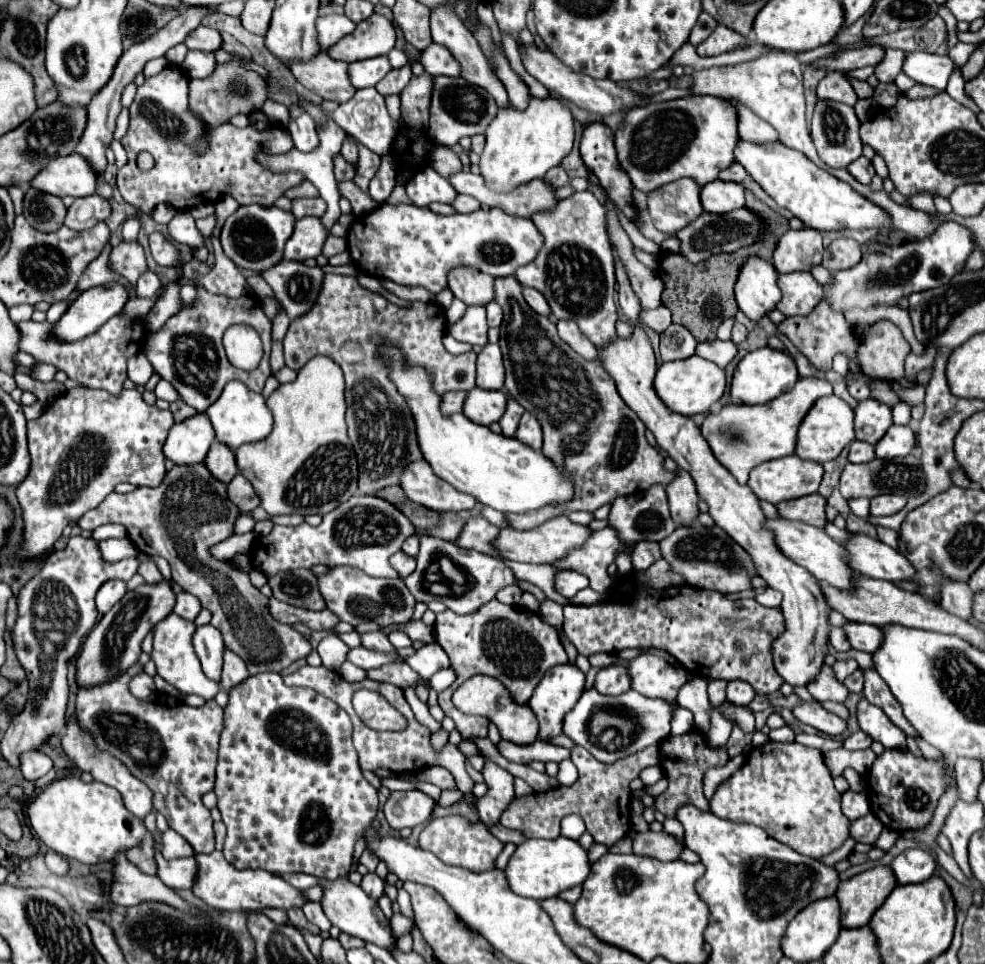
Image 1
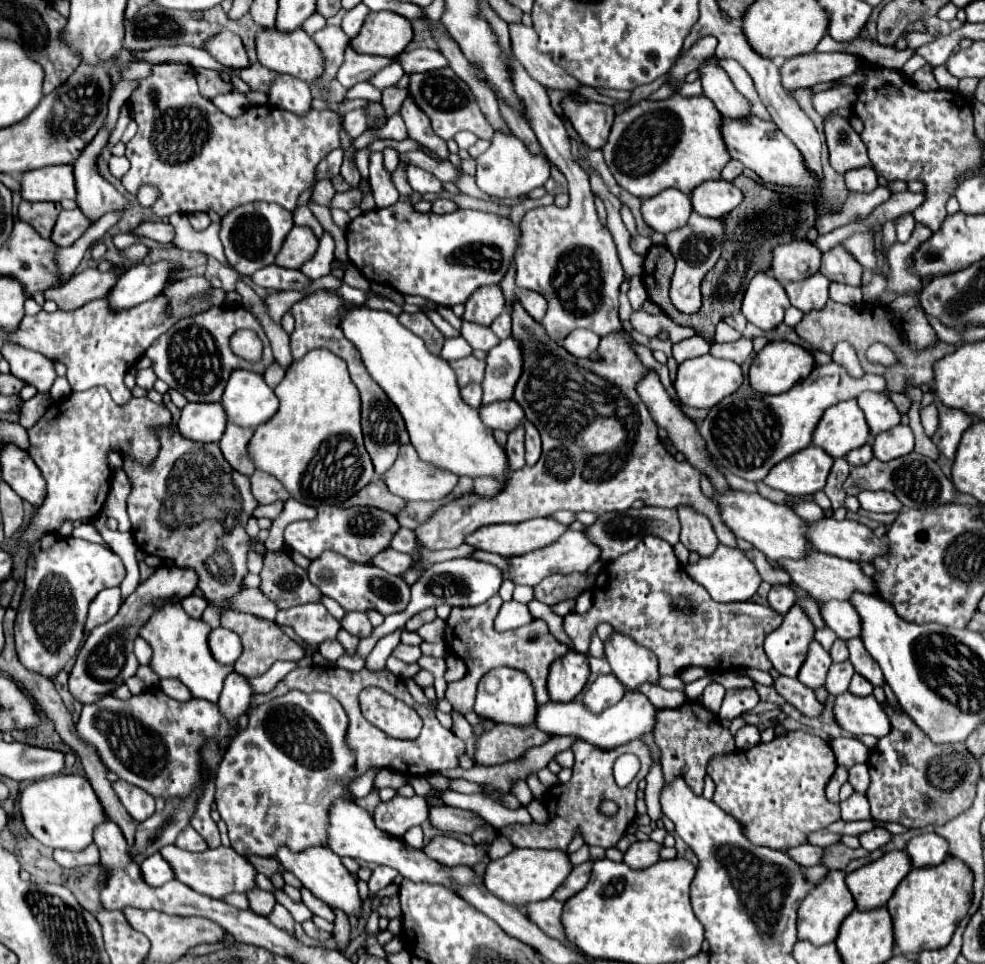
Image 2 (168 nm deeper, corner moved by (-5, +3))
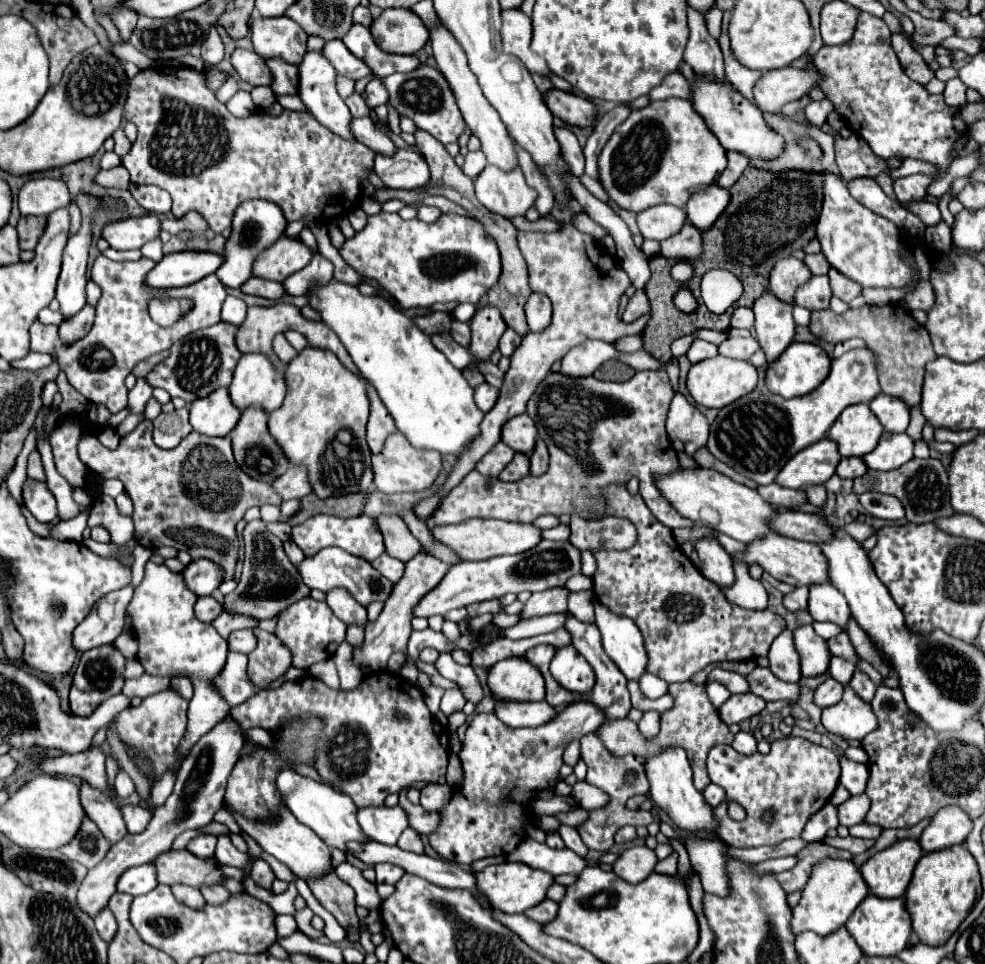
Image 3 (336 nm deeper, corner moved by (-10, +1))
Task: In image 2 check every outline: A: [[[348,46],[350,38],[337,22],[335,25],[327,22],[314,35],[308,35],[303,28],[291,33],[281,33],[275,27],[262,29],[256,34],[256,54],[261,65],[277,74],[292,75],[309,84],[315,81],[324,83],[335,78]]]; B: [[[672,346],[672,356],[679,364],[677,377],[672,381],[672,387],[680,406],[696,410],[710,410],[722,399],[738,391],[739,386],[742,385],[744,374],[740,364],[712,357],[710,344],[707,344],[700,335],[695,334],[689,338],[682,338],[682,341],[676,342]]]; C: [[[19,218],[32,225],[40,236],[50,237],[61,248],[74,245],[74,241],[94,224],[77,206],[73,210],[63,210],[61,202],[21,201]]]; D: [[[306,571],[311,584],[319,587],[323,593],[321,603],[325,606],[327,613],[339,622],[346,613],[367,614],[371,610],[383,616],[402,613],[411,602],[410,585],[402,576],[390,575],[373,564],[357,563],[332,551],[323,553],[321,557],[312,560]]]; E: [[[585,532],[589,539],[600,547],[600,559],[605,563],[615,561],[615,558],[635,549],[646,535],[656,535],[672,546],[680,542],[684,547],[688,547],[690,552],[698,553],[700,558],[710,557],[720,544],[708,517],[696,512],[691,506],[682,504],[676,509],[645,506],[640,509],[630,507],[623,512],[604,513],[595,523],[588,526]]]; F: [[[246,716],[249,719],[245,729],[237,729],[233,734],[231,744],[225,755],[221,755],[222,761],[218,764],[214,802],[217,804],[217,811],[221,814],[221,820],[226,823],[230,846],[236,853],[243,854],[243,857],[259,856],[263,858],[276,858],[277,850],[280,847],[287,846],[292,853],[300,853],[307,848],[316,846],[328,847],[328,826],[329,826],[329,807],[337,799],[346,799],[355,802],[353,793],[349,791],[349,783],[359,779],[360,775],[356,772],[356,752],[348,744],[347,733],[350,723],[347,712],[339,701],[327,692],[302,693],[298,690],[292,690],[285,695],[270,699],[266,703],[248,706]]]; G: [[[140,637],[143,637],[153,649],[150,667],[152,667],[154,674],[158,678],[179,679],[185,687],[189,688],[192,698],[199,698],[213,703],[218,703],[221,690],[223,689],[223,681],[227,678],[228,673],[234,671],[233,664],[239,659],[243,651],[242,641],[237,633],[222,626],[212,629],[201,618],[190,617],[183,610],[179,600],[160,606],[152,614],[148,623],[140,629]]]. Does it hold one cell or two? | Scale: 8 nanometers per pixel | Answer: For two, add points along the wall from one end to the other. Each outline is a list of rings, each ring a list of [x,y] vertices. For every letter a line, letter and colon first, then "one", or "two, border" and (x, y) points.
A: two, border (310, 35), (325, 60), (323, 72), (318, 80)
B: two, border (709, 354), (705, 353), (693, 358), (687, 358), (679, 364)
C: two, border (62, 209), (55, 218), (50, 236)
D: two, border (323, 595), (326, 594), (332, 598), (346, 612)
E: two, border (676, 509), (679, 525), (680, 541)
F: one
G: two, border (212, 629), (207, 636), (210, 654), (218, 662), (232, 666)

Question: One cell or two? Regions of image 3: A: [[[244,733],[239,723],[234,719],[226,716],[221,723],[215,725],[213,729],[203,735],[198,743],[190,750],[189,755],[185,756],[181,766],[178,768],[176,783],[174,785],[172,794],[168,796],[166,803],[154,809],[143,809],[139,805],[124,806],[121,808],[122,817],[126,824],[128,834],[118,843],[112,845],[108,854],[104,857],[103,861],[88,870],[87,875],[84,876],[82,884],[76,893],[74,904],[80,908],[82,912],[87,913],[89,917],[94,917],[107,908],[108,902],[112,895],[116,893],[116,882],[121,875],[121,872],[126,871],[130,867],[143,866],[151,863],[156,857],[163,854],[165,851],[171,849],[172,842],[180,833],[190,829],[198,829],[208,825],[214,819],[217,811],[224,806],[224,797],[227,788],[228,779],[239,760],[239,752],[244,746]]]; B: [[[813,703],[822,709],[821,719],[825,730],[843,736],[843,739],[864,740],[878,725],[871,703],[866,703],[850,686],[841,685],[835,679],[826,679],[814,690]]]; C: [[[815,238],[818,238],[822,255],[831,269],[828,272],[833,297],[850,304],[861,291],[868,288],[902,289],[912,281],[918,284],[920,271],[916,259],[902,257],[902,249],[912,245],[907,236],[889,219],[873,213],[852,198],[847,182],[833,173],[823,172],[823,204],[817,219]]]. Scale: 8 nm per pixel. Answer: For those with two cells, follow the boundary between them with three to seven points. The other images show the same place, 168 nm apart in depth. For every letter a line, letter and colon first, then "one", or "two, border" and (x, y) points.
A: two, border (152, 809), (151, 818), (144, 829), (139, 833), (128, 833)
B: two, border (845, 686), (839, 701), (822, 709)
C: two, border (831, 268), (835, 268), (863, 288)

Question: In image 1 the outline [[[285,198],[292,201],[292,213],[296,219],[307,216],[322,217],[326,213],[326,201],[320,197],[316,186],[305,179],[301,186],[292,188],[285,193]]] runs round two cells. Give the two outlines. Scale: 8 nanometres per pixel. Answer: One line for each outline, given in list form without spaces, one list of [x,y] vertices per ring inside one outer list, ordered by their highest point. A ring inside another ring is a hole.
[[[305,179],[301,186],[292,188],[290,191],[285,193],[285,198],[288,198],[290,201],[294,201],[301,198],[319,198],[320,193],[318,193],[318,189],[316,186],[309,182],[308,179]]]
[[[301,198],[292,201],[292,213],[296,219],[307,216],[322,217],[326,213],[327,205],[323,198]]]

